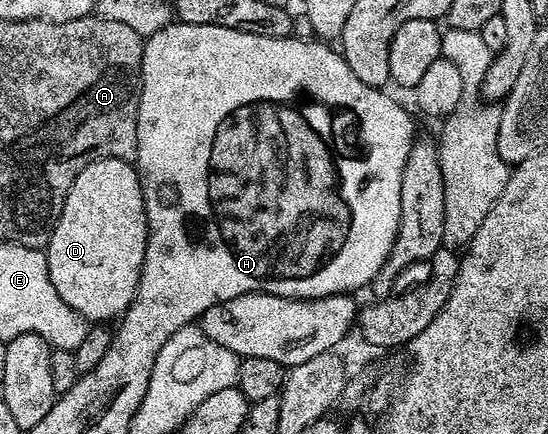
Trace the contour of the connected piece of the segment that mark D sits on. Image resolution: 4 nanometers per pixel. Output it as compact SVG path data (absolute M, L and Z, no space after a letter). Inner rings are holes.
M99 159L83 167L67 191L63 211L43 250L59 299L89 323L120 318L139 287L148 234L136 168L119 159Z

